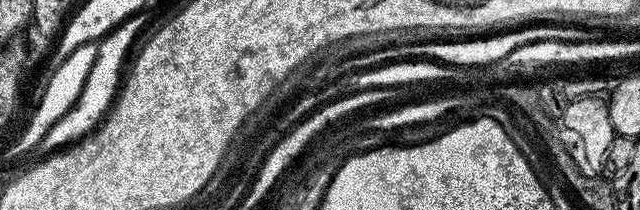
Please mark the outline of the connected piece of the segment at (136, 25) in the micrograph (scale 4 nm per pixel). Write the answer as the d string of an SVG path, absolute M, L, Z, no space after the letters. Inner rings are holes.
M132 16L126 22L119 23L110 34L98 43L96 60L92 64L92 70L89 72L84 86L81 88L80 95L77 96L74 105L52 124L45 136L41 137L40 142L36 144L33 149L36 159L42 160L88 137L103 121L117 97L117 91L120 89L121 79L125 74L125 63L128 61L127 49L134 44L135 37L143 30L141 19L142 17ZM123 61L125 61L124 66Z

